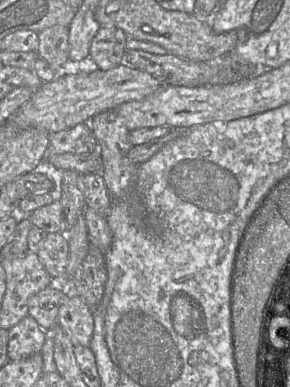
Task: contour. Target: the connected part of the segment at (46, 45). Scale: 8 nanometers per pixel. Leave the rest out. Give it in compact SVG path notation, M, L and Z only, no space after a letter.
M52 26L38 33L37 54L55 70L69 59L69 27Z

